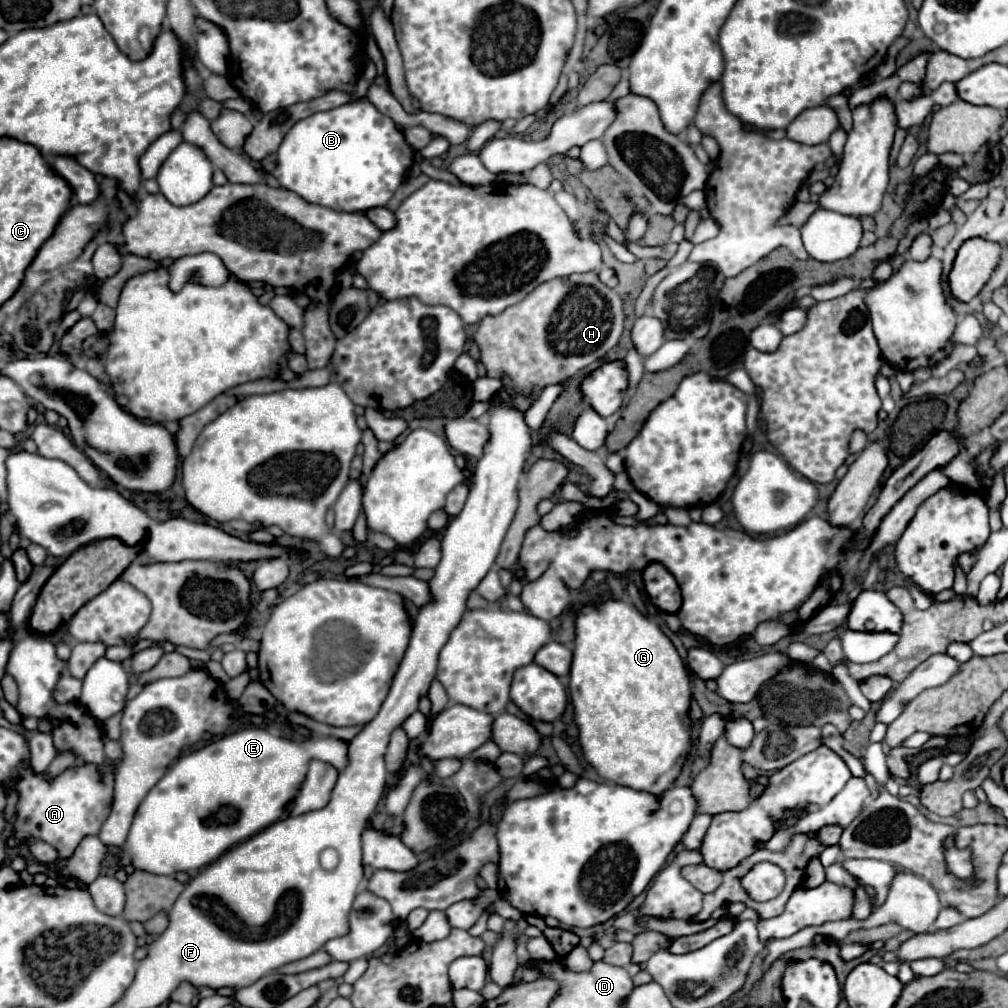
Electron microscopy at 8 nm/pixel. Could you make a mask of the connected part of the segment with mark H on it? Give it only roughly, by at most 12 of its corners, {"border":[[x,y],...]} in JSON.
{"border":[[596,273],[536,287],[480,321],[494,379],[520,395],[568,381],[620,339]]}

